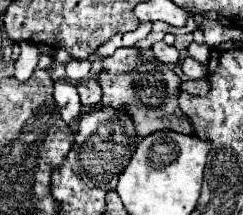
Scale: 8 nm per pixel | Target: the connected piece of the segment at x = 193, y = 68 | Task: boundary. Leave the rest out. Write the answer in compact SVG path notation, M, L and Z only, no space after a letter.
M185 58L183 60L183 72L185 72L185 76L187 78L191 78L191 80L197 80L197 78L205 78L205 64L201 64L201 62L197 62L197 60L193 60L193 58Z

